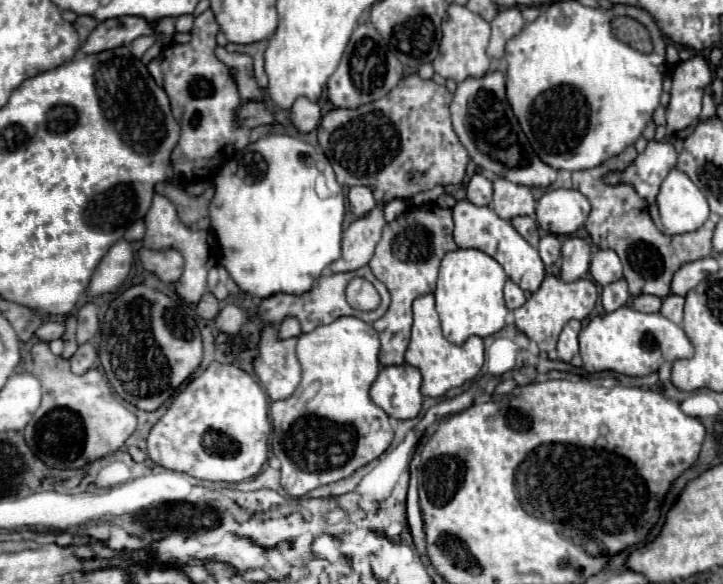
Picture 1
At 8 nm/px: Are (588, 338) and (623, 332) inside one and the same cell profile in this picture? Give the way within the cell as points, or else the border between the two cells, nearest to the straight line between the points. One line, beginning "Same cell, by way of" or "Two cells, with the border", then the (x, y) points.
Same cell, by way of (596, 343), (617, 344)

